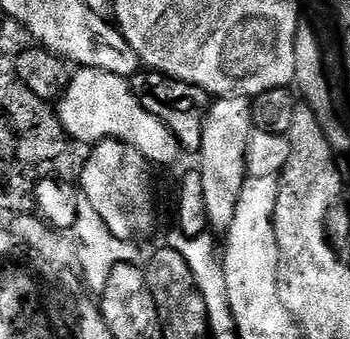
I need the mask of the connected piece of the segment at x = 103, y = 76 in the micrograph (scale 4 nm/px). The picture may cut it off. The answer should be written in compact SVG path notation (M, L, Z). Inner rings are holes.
M79 69L68 82L57 109L60 128L68 140L98 145L108 141L125 143L148 164L167 167L181 156L181 148L166 125L144 109L140 96L131 92L126 78L104 71Z

